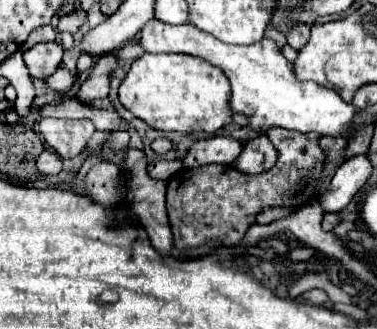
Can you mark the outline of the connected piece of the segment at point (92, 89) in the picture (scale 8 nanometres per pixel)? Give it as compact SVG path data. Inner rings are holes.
M103 54L99 58L93 72L85 80L85 84L81 84L81 92L77 94L79 102L107 98L107 94L109 94L109 76L117 68L117 60L119 60L117 54Z

